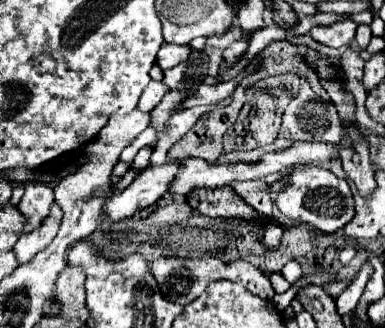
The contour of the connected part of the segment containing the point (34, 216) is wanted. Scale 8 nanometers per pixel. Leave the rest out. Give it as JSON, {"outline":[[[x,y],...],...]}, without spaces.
{"outline":[[[29,184],[29,188],[25,188],[25,194],[19,202],[19,210],[25,212],[27,218],[27,226],[23,228],[23,234],[29,234],[41,226],[43,218],[49,214],[51,204],[53,204],[51,188],[45,188],[43,184]]]}

